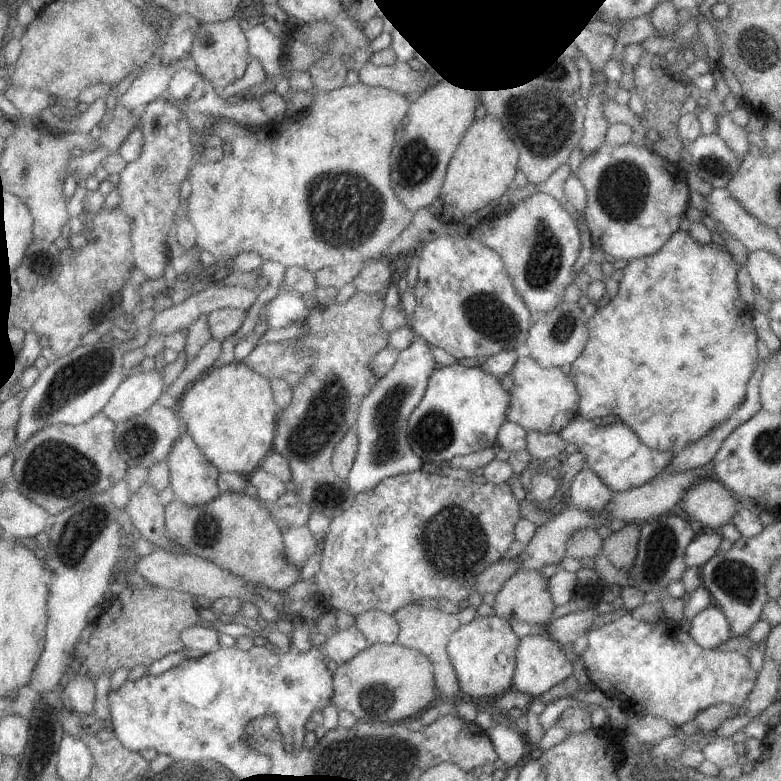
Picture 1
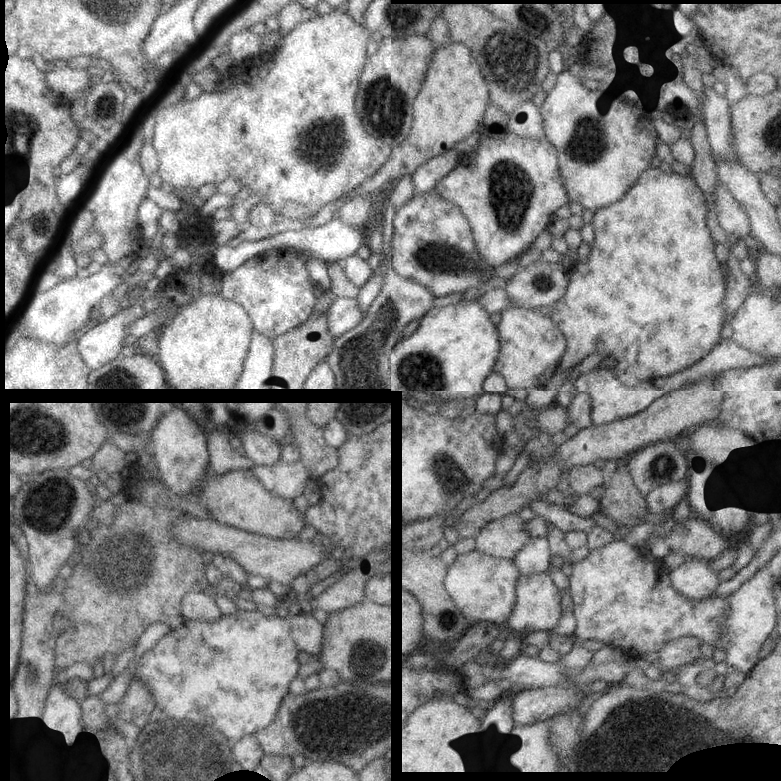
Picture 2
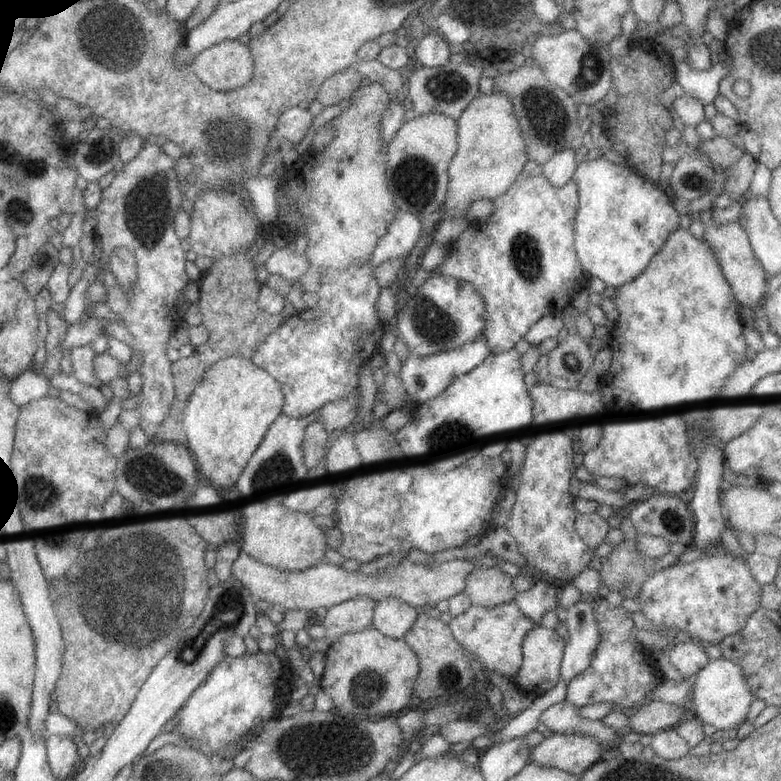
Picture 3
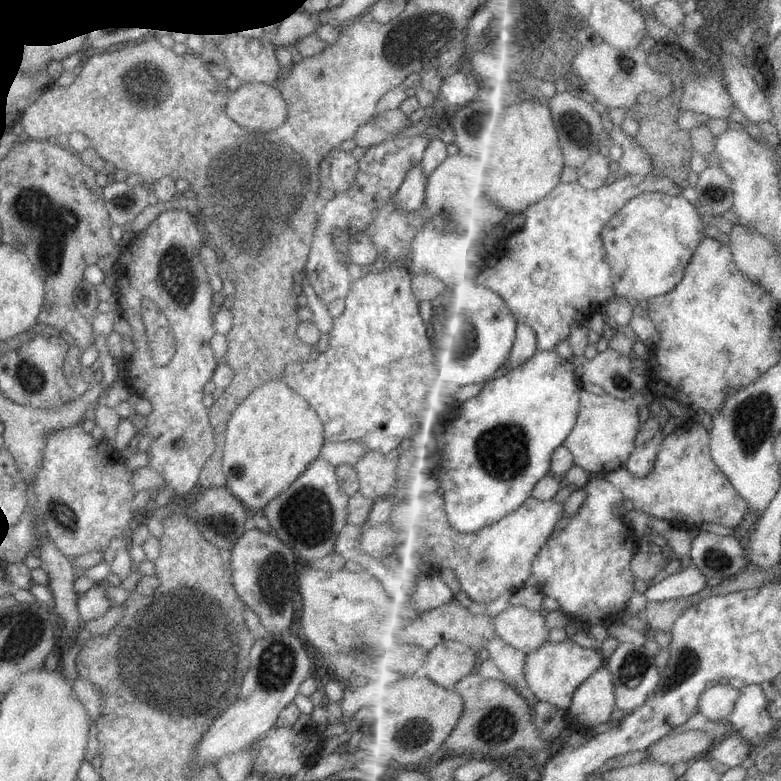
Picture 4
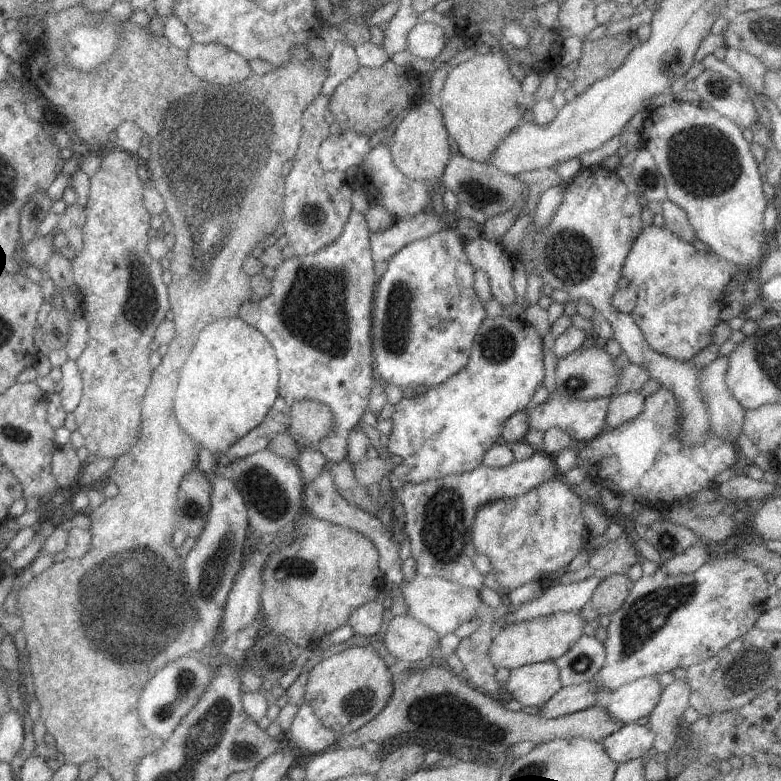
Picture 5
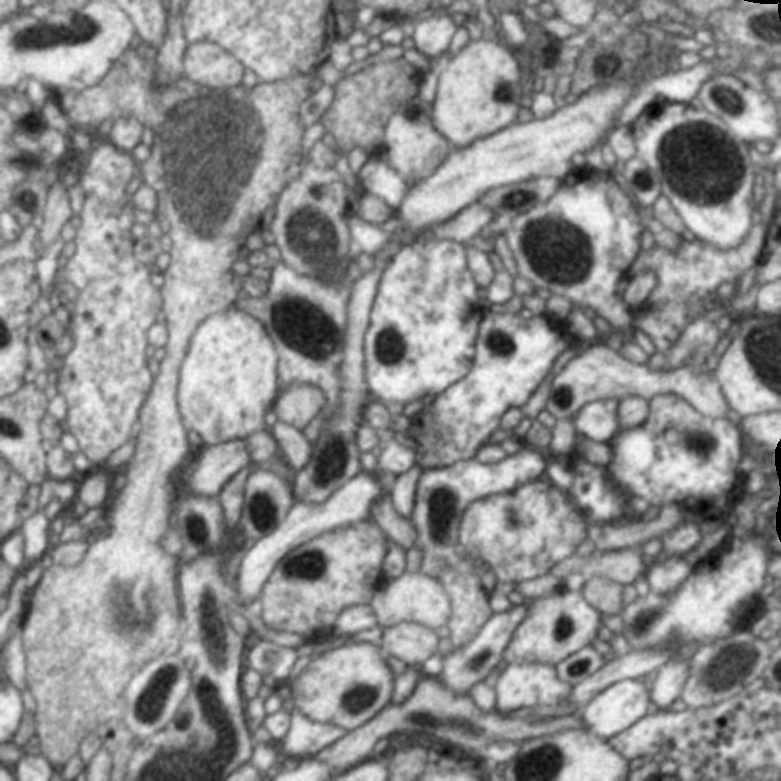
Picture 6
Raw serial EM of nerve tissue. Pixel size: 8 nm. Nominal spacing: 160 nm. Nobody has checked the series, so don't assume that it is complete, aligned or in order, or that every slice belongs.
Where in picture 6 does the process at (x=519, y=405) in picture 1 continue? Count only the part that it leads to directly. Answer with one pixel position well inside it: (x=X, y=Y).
(x=598, y=421)

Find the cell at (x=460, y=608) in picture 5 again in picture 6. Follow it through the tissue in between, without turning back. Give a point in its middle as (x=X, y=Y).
(x=414, y=597)

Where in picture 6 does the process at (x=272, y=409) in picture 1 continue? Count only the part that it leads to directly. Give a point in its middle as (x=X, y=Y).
(x=228, y=382)

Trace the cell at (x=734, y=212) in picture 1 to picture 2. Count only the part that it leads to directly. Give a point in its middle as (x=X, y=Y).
(x=745, y=187)

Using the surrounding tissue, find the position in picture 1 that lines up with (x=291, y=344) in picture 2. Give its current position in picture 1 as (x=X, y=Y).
(x=314, y=405)

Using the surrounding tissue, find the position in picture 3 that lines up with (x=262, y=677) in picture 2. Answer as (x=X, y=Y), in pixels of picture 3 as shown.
(x=266, y=703)

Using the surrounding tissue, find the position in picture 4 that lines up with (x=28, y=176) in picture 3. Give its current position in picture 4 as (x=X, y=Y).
(x=63, y=223)

